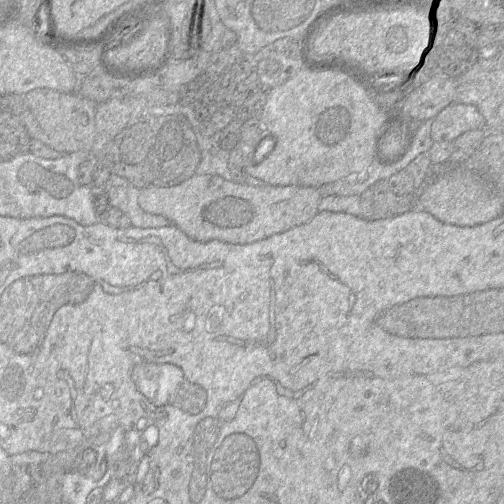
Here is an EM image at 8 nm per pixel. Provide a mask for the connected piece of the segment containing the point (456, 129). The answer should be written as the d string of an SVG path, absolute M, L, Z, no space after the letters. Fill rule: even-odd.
M453 103L432 119L431 137L437 143L453 142L468 131L484 127L484 117L474 105Z

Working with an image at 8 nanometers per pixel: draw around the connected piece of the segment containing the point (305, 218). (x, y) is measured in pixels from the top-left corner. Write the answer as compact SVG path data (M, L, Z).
M194 174L174 186L140 189L138 204L148 213L164 216L193 240L200 242L219 240L233 244L249 244L310 221L319 212L318 206L322 195L318 188L270 184L250 186L246 183L225 180L216 174Z

